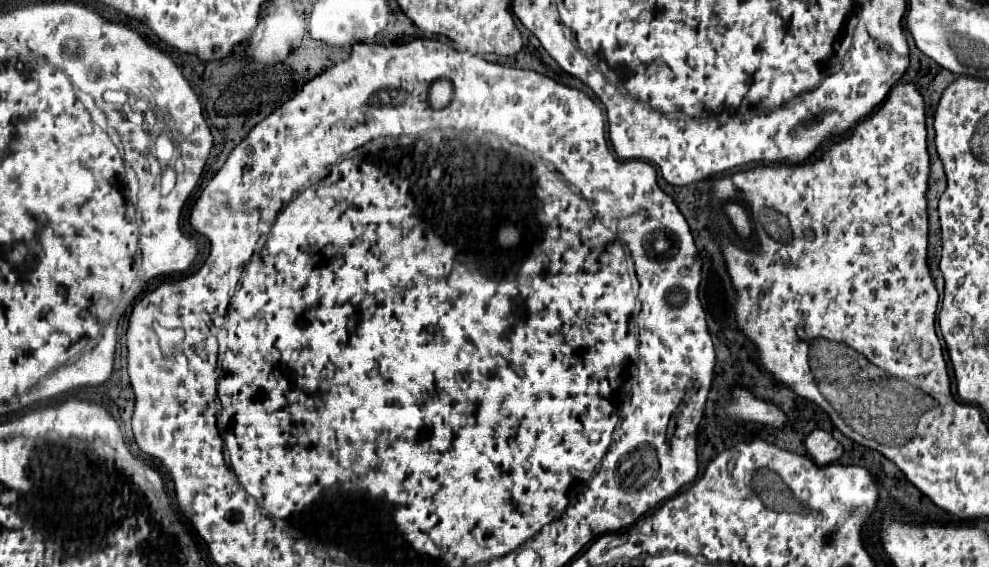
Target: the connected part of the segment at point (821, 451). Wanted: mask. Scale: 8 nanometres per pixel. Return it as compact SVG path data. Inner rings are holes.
M814 430L806 438L806 450L808 450L808 454L814 458L814 462L818 466L832 464L844 454L842 446L832 438L832 434L828 434L824 430Z

